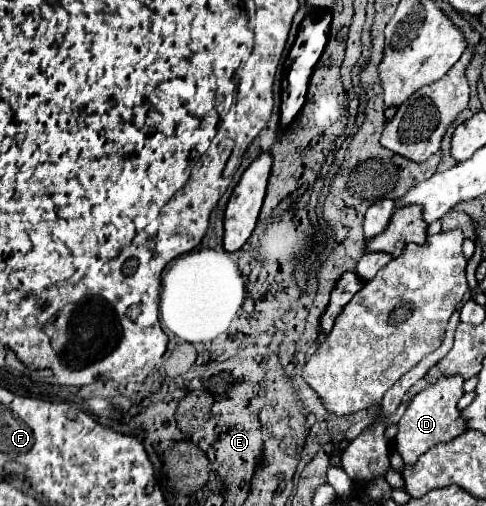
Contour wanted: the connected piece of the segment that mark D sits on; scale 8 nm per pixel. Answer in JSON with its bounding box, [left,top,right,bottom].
[396,375,468,465]

